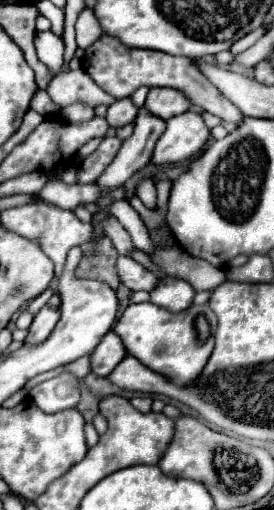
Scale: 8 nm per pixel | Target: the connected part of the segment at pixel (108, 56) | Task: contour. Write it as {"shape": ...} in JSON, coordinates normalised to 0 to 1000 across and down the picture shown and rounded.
{"shape":[[[372,71],[343,90],[314,98],[307,133],[336,149],[336,157],[423,196],[467,192],[511,169],[635,173],[635,176],[657,176],[701,204],[745,212],[766,224],[803,227],[825,239],[876,243],[883,235],[883,220],[854,204],[839,204],[839,196],[818,196],[818,188],[745,153],[745,145],[708,125],[693,125],[686,114],[664,114],[664,110],[628,110],[577,98],[504,98],[504,94],[474,98],[423,75]]]}

